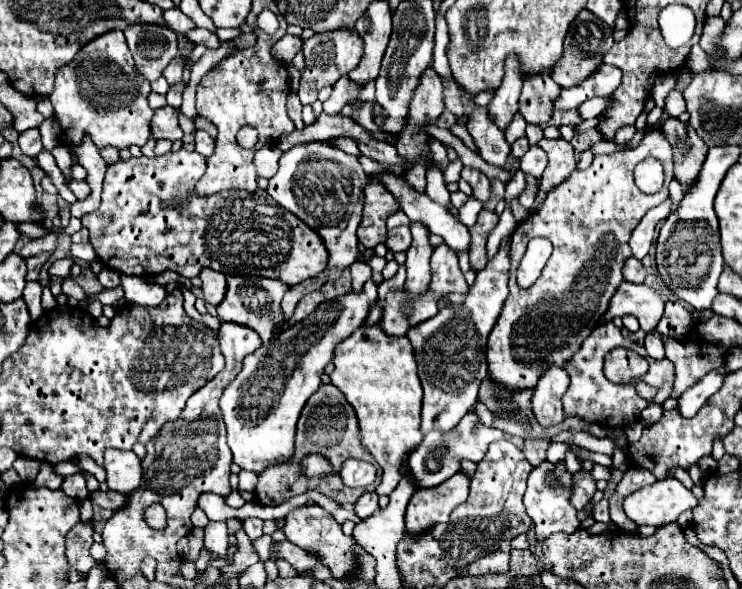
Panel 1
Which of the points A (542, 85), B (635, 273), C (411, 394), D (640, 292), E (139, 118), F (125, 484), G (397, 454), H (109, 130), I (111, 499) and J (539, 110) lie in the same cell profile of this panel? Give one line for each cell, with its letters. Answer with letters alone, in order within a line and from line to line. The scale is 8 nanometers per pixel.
A J
B
C G
D
E H
F
I

